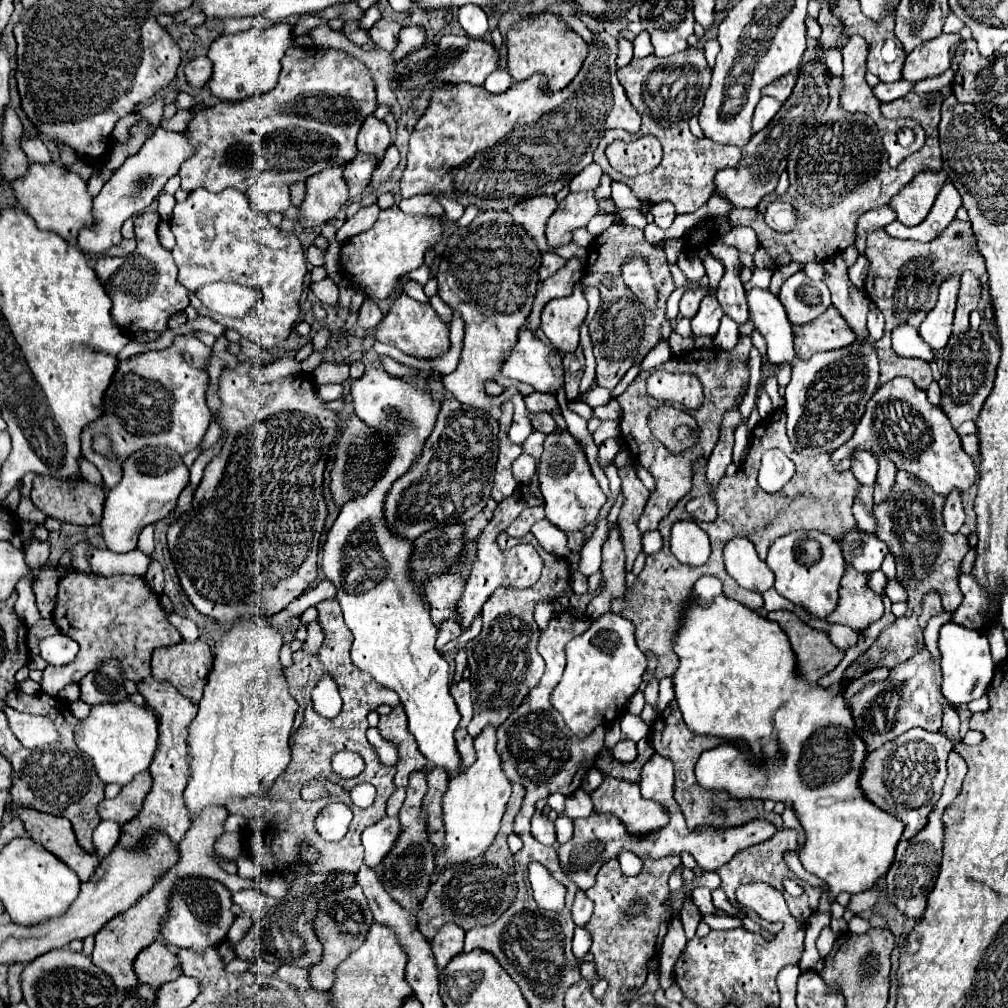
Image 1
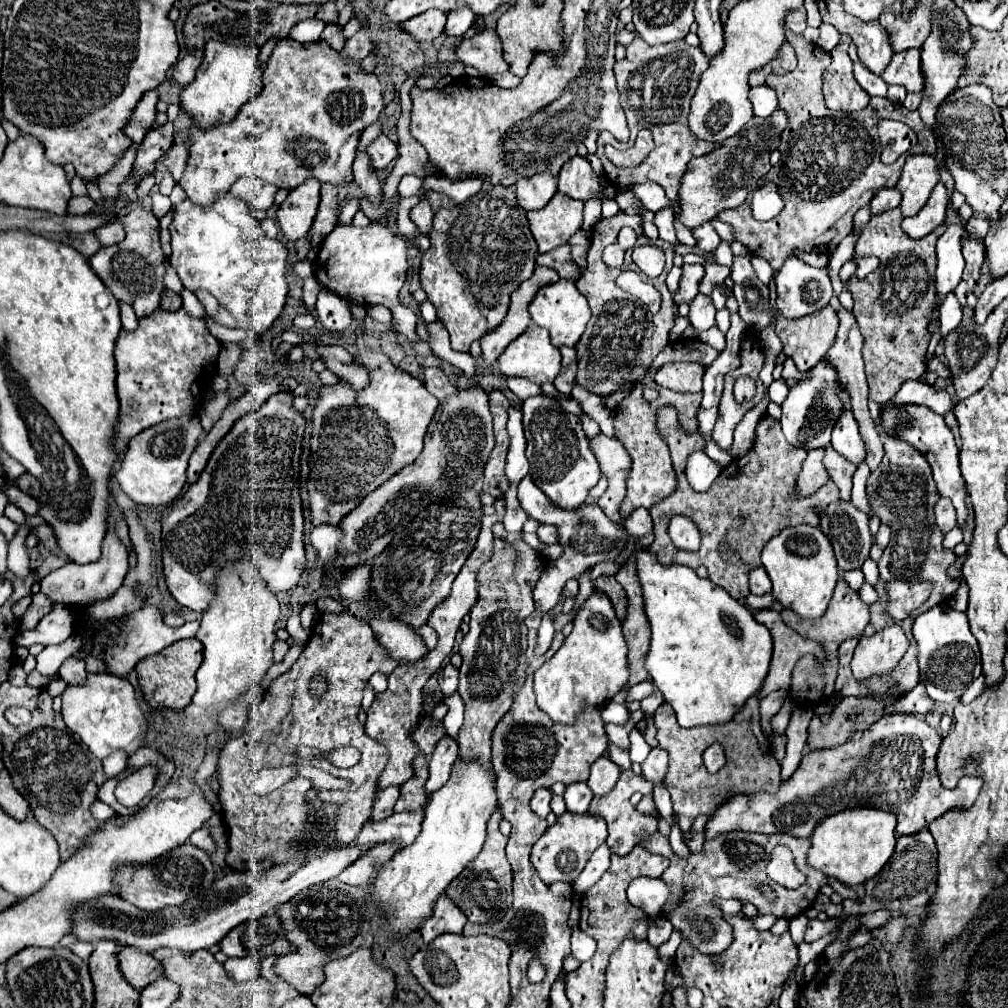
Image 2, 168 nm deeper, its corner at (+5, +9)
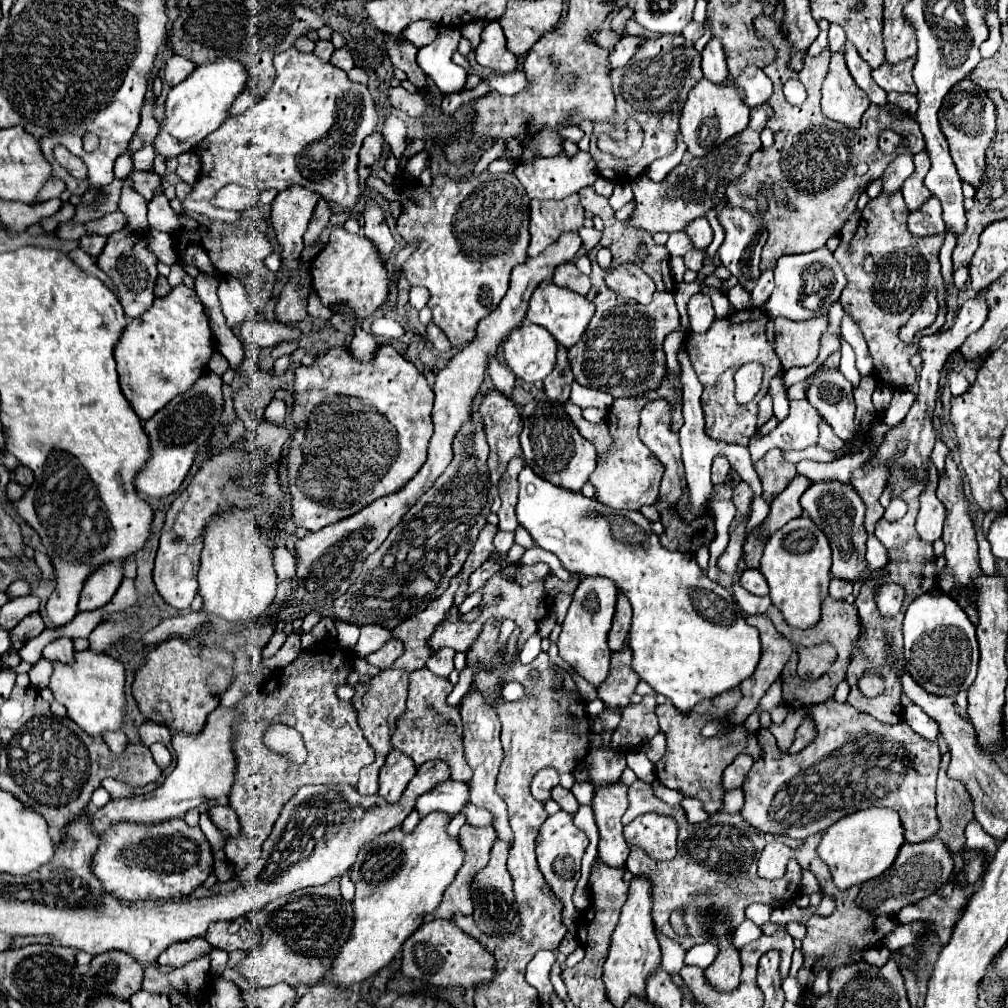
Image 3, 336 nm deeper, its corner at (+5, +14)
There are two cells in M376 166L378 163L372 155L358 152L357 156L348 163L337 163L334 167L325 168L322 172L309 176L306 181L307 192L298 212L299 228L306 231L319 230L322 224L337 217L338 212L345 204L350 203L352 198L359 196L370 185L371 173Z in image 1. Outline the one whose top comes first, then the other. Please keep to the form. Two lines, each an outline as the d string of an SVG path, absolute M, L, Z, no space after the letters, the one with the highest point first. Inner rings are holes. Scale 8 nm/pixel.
M358 152L353 160L347 163L344 171L344 178L350 189L350 199L359 196L368 185L370 185L371 173L378 166L372 155Z
M337 163L307 178L307 192L298 212L299 228L319 230L322 224L337 217L342 207L351 202L349 185L344 178L345 166L347 163Z

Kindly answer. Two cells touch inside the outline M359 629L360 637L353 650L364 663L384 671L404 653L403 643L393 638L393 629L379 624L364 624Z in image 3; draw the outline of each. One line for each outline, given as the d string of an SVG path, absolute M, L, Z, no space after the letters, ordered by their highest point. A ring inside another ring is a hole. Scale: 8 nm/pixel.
M364 624L359 626L360 637L355 645L354 653L363 661L368 654L379 650L393 637L393 629L384 628L379 624Z
M399 639L388 640L382 648L379 650L371 652L363 660L364 663L372 664L372 666L377 666L382 671L390 668L390 665L398 659L400 655L404 653L403 643Z

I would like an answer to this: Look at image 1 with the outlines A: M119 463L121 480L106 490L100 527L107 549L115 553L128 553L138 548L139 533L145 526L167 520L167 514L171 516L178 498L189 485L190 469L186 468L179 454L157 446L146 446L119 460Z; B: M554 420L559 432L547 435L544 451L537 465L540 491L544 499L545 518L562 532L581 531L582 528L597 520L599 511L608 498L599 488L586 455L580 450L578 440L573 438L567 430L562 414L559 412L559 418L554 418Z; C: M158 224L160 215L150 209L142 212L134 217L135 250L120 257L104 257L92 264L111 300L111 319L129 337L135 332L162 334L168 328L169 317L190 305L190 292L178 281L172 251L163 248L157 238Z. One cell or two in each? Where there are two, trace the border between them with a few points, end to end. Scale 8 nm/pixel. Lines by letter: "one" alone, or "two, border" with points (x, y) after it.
A: one
B: one
C: one

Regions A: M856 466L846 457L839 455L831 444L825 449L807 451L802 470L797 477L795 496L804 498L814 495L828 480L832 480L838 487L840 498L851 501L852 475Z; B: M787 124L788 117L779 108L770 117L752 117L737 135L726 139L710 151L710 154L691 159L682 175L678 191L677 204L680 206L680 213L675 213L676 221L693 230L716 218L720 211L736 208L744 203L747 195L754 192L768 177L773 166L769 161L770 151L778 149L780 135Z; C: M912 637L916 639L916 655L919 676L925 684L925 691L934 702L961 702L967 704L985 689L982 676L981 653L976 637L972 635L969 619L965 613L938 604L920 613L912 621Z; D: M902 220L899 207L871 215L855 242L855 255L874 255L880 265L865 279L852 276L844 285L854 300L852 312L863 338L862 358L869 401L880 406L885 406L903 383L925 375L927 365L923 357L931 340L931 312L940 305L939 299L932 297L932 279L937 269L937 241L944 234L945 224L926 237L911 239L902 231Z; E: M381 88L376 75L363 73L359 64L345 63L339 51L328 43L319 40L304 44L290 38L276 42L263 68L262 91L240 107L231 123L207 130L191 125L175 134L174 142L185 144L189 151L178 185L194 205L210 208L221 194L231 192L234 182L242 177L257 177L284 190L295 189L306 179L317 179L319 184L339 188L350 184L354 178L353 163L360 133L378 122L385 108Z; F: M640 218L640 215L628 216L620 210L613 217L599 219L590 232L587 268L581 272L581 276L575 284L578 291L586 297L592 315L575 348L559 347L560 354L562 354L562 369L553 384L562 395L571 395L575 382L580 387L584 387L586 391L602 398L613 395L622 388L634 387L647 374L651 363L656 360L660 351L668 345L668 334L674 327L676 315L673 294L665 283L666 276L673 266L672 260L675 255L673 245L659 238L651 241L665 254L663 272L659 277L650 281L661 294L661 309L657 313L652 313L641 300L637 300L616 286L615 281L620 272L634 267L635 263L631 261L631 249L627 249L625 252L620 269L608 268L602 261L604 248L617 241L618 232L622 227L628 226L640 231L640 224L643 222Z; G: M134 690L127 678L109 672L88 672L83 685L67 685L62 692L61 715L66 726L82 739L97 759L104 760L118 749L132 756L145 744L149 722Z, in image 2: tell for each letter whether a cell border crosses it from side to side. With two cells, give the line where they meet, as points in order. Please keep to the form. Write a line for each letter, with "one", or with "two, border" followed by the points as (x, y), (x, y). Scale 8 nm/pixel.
A: two, border (824, 449), (821, 460), (824, 463), (829, 479)
B: one
C: two, border (981, 676), (978, 676), (967, 687), (959, 697), (959, 700)
D: one
E: one
F: two, border (575, 348), (576, 365), (575, 381)
G: one

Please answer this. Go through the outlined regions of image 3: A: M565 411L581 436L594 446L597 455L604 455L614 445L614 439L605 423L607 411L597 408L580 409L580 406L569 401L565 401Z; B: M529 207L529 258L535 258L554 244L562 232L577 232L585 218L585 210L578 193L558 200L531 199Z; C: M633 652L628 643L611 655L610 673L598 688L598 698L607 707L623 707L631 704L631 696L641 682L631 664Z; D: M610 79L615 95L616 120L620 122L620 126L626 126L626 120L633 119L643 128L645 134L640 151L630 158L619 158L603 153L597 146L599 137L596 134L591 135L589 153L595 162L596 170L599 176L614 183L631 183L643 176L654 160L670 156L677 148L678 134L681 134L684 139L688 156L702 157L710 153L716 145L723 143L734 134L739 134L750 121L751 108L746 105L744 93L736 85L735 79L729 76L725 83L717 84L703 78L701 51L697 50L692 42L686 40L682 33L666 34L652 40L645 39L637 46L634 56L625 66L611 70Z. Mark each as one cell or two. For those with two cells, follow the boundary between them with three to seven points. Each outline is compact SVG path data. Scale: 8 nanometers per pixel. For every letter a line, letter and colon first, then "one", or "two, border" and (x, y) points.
A: two, border (583, 409), (581, 414), (586, 419), (592, 422), (604, 423)
B: one
C: one
D: two, border (702, 78), (689, 90), (683, 103), (679, 117), (679, 133)

